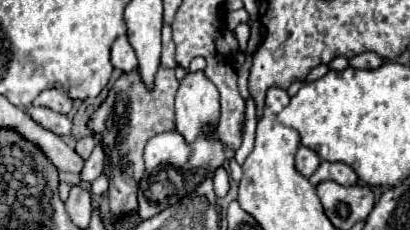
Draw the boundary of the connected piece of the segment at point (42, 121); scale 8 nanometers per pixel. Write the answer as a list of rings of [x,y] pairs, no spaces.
[[[30,105],[30,107],[26,107],[24,109],[38,125],[42,125],[44,129],[50,129],[52,133],[56,133],[56,135],[68,135],[70,133],[70,129],[72,129],[72,121],[68,119],[68,115],[60,115],[60,113],[56,113],[56,111],[48,111],[46,107],[34,107],[34,105]]]

